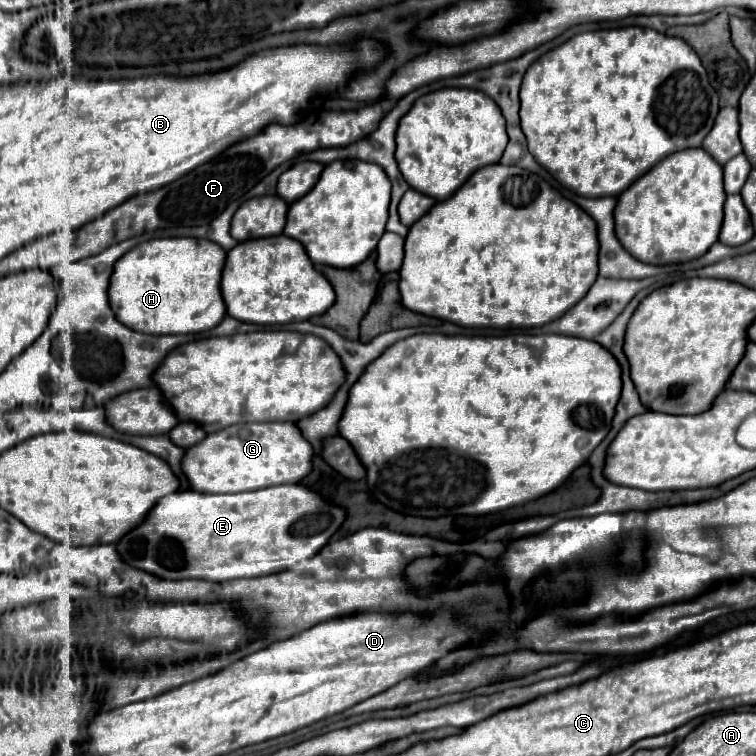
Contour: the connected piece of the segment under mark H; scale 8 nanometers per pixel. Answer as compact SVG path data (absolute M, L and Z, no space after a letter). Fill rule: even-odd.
M193 237L151 239L125 253L111 275L109 303L115 317L149 335L205 333L217 327L227 309L219 281L227 253L213 241Z

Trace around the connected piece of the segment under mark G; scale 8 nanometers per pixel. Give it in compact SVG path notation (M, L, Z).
M237 423L205 437L185 451L183 473L201 493L237 493L297 483L311 471L313 445L295 423Z

